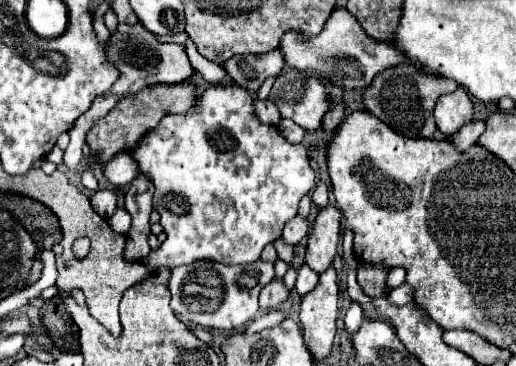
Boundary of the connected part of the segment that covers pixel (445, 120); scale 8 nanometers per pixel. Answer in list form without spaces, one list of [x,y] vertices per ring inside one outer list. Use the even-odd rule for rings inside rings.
[[[461,86],[455,92],[441,96],[435,104],[435,122],[437,122],[437,128],[445,136],[451,136],[465,122],[473,120],[473,114],[475,114],[473,102],[471,102],[467,90]]]

